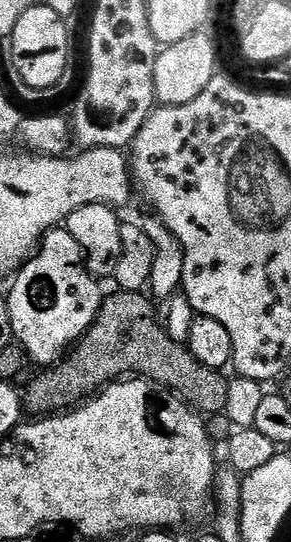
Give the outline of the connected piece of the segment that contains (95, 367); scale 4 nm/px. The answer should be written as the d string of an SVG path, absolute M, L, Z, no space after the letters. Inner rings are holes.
M115 291L115 294L104 296L103 305L95 316L95 322L87 328L86 333L75 342L73 348L64 356L63 360L44 368L24 387L22 392L23 408L26 414L41 418L50 417L56 413L76 408L87 398L95 396L104 385L118 381L124 375L135 374L164 389L179 394L196 413L222 414L226 407L229 394L228 378L213 367L205 367L205 363L197 363L194 355L187 350L186 344L174 342L167 334L166 328L161 324L161 317L155 314L156 302L146 292L124 293Z

